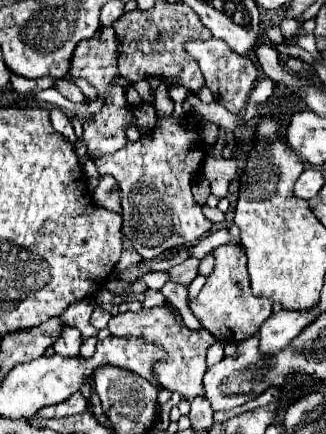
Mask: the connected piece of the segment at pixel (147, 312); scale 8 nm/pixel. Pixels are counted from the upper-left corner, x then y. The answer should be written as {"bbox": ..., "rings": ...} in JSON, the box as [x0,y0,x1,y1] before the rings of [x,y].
{"bbox":[108,305,216,399],"rings":[[[170,305],[144,309],[140,313],[130,313],[130,311],[128,313],[118,313],[116,317],[110,319],[108,331],[110,331],[110,335],[116,335],[116,337],[144,339],[144,341],[148,341],[148,343],[152,343],[152,345],[166,351],[166,359],[154,363],[154,379],[156,379],[156,383],[160,383],[162,389],[168,389],[172,393],[176,391],[184,399],[194,399],[194,397],[204,395],[202,377],[208,371],[206,351],[216,341],[216,337],[210,331],[206,331],[206,329],[198,329],[198,331],[188,329],[184,325],[180,313],[176,309],[172,309]]]}

